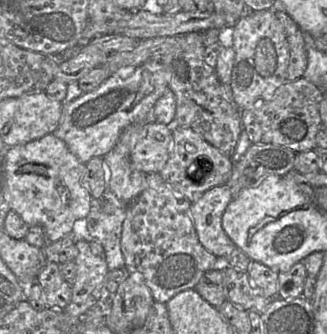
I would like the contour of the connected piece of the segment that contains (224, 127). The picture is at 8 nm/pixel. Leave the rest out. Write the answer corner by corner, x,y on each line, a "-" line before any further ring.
202,32
178,35
178,50
170,64
169,82
169,88
176,96
176,116
168,126
191,128
231,158
242,131
241,110
223,98
216,70
204,61
205,48

